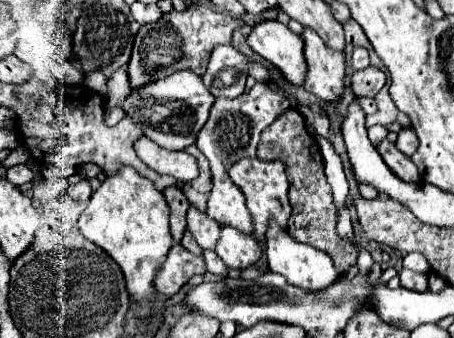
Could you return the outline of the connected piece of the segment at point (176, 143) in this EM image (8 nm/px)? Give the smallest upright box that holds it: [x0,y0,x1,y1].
[123,70,215,150]

